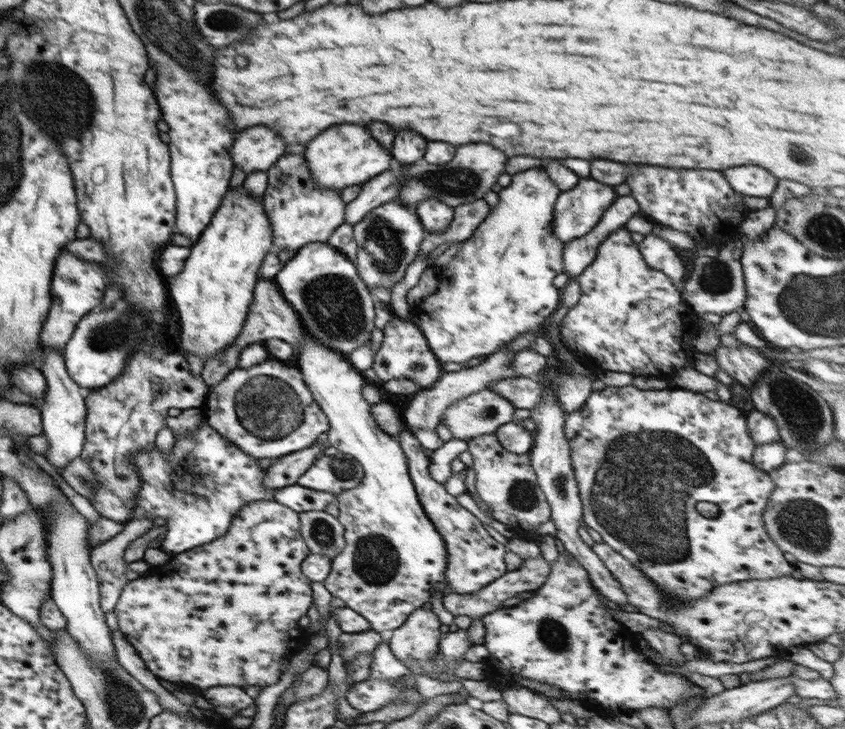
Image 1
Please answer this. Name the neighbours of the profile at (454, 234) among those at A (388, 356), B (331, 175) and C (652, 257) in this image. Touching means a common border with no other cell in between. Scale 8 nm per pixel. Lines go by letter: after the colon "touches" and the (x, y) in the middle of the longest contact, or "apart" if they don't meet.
A: apart
B: apart
C: apart

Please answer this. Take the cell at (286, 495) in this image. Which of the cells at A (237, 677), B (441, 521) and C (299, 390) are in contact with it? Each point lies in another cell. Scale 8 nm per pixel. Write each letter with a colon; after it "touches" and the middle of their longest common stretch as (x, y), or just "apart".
A: touches (286, 506)
B: apart
C: apart

